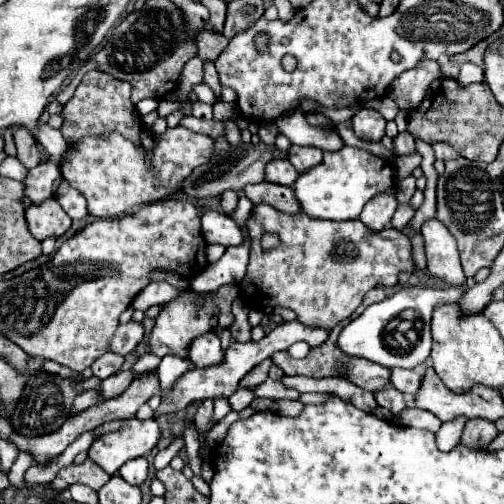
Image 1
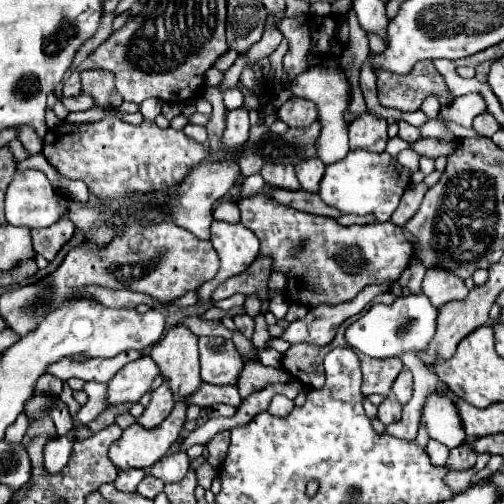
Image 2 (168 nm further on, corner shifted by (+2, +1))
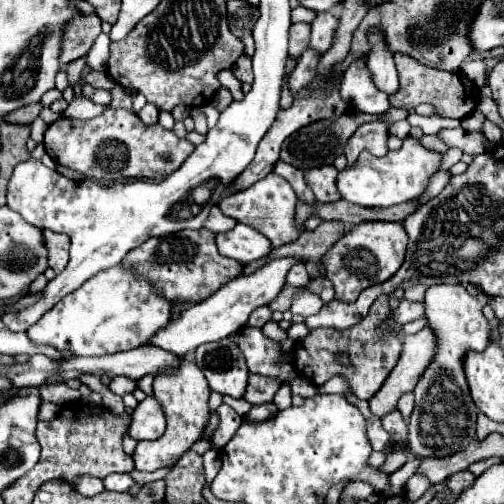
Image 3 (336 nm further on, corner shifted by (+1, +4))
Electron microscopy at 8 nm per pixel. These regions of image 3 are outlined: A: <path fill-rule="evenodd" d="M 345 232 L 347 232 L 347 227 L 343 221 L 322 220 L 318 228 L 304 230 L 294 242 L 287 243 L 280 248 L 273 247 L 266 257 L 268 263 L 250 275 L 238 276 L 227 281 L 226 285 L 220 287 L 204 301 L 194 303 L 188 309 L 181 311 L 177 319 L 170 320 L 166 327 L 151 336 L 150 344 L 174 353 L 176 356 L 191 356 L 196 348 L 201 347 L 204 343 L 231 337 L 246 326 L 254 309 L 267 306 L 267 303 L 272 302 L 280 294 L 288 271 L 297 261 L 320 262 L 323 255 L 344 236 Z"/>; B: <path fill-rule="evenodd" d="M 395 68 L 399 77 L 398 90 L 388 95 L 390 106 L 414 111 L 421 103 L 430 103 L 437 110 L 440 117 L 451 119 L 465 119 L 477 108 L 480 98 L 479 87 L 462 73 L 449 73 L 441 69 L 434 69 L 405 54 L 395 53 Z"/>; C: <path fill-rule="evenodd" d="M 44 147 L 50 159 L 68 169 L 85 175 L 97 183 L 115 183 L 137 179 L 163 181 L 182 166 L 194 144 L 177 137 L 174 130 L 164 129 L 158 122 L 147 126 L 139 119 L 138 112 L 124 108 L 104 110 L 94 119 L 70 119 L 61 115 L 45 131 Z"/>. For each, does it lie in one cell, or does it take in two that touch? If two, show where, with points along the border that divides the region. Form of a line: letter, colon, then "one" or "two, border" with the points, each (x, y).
A: two, border (298, 260), (291, 256), (285, 256), (274, 258), (268, 262)
B: one
C: one

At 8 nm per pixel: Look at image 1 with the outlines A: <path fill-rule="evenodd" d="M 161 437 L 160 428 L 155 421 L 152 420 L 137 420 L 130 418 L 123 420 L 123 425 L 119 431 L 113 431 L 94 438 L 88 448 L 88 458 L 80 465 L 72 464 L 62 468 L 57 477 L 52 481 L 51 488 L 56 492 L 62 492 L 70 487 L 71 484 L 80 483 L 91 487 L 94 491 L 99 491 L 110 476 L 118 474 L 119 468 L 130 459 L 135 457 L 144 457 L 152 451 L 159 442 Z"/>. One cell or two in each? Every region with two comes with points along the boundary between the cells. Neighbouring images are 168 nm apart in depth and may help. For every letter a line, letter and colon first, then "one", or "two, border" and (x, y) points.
A: two, border (87, 458), (95, 462), (110, 475)

